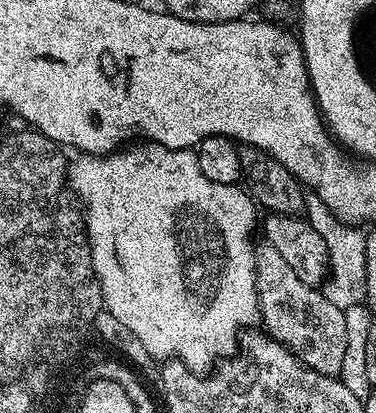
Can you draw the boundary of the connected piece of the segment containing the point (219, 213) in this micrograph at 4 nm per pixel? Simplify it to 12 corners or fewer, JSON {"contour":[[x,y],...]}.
{"contour":[[195,151],[80,154],[103,307],[207,373],[261,319],[258,205]]}

